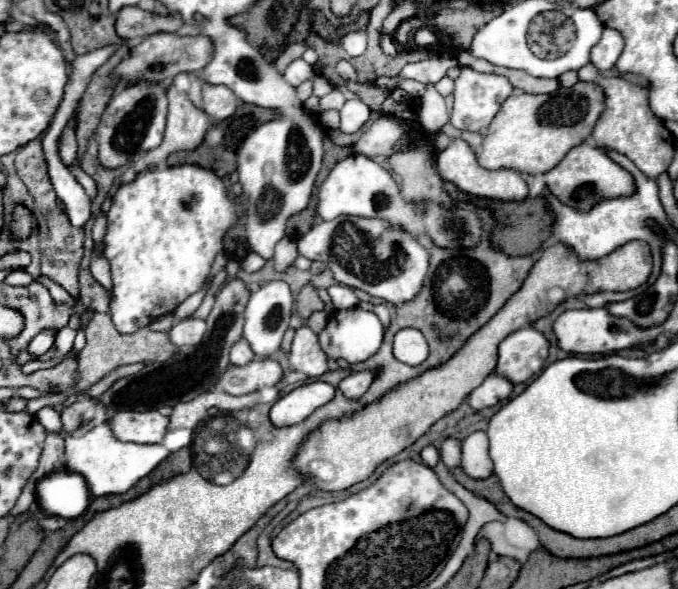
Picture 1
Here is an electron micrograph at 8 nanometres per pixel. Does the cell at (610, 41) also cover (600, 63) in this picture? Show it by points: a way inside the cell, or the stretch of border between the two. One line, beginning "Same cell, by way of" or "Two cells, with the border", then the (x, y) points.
Same cell, by way of (605, 63)

